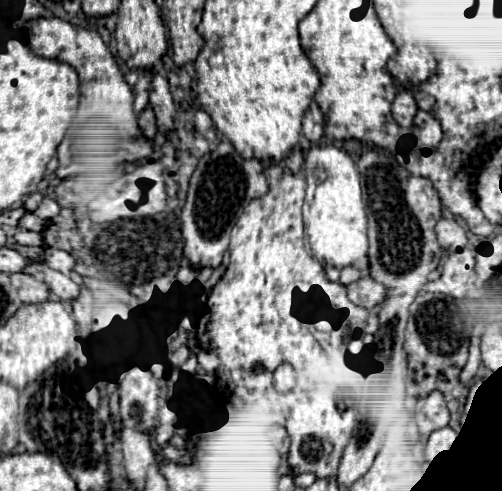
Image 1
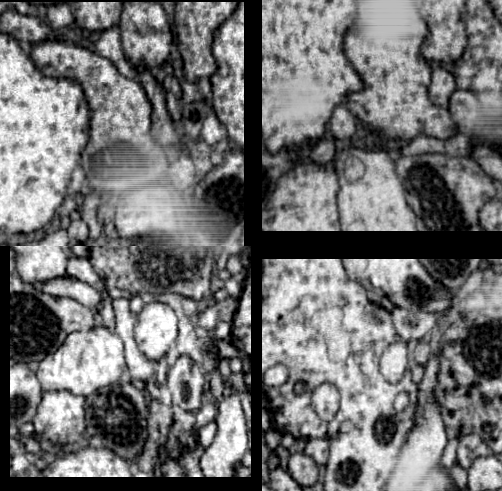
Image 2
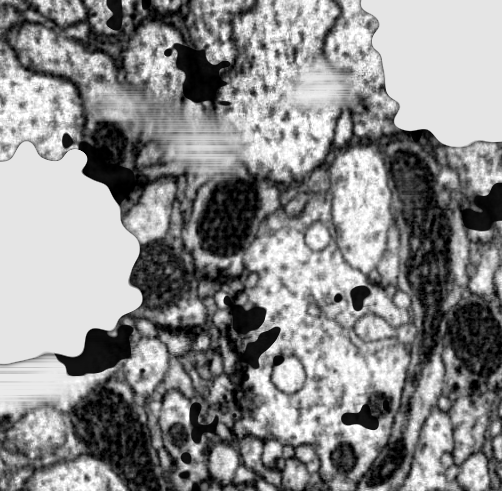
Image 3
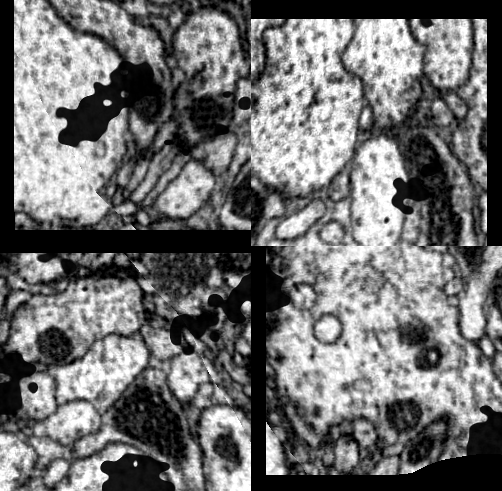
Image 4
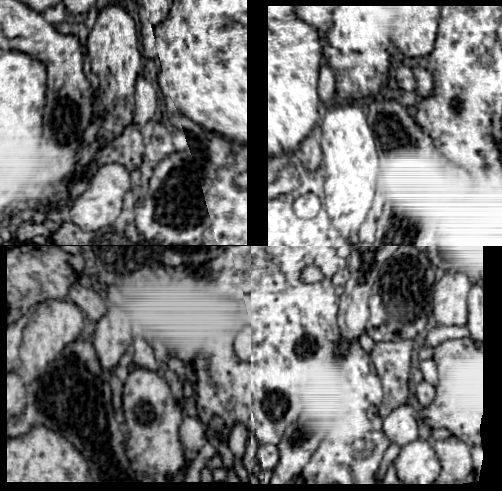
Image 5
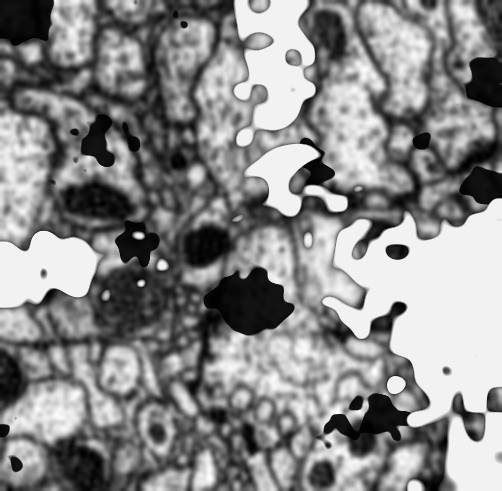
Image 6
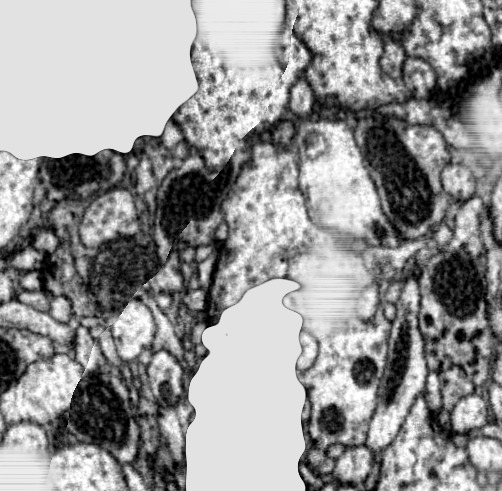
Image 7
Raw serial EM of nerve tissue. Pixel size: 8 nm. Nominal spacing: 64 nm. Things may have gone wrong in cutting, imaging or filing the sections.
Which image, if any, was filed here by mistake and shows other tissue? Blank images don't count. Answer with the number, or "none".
none

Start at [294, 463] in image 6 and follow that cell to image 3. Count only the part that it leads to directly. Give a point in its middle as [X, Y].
[296, 479]

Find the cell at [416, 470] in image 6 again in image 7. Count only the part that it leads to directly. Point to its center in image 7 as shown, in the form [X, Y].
[405, 377]

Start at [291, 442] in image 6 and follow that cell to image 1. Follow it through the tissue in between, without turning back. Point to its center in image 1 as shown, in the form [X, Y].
[280, 438]

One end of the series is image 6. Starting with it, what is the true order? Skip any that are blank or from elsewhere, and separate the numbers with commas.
6, 2, 7, 1, 3, 5, 4

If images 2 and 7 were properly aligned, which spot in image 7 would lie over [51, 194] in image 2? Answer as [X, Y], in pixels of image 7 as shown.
[16, 208]

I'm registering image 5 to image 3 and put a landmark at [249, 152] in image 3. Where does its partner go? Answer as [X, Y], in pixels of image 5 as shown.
[188, 99]

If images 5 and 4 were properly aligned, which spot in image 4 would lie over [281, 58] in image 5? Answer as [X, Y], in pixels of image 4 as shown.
[332, 108]

